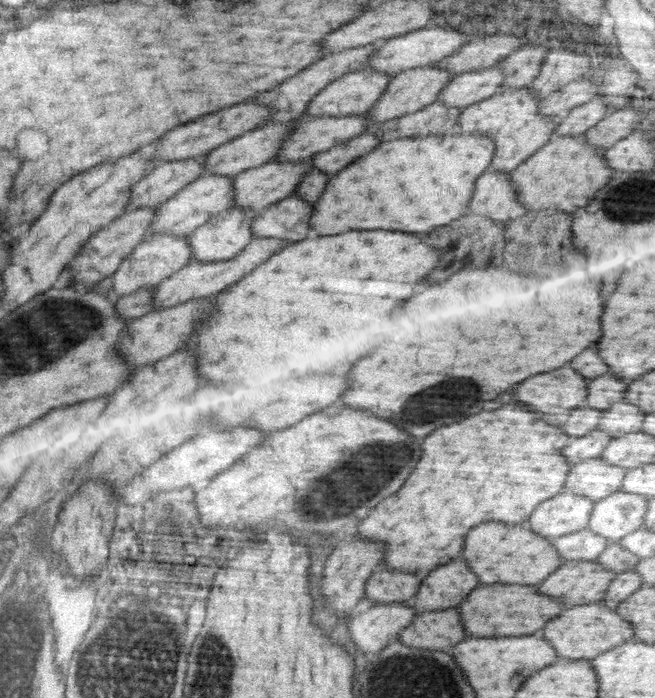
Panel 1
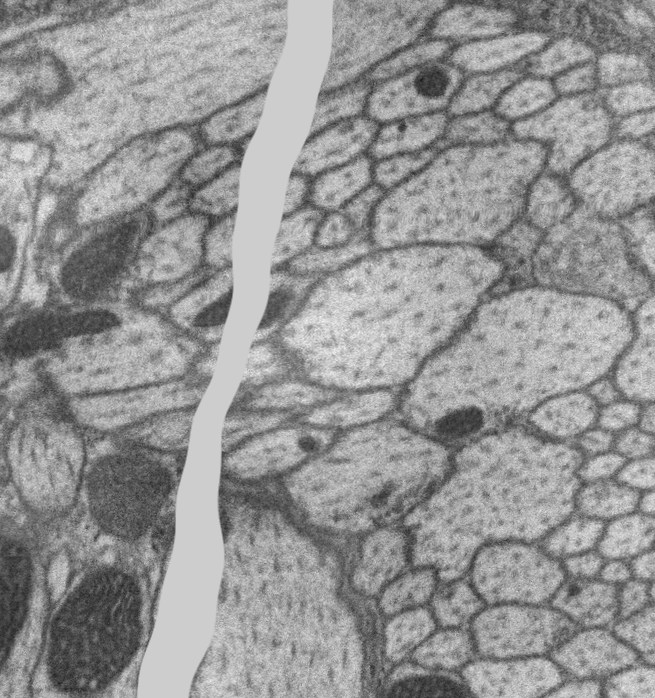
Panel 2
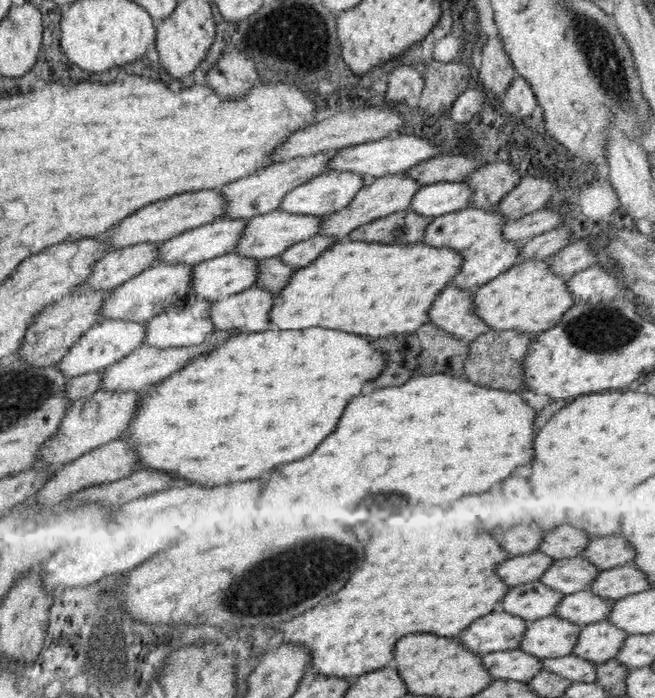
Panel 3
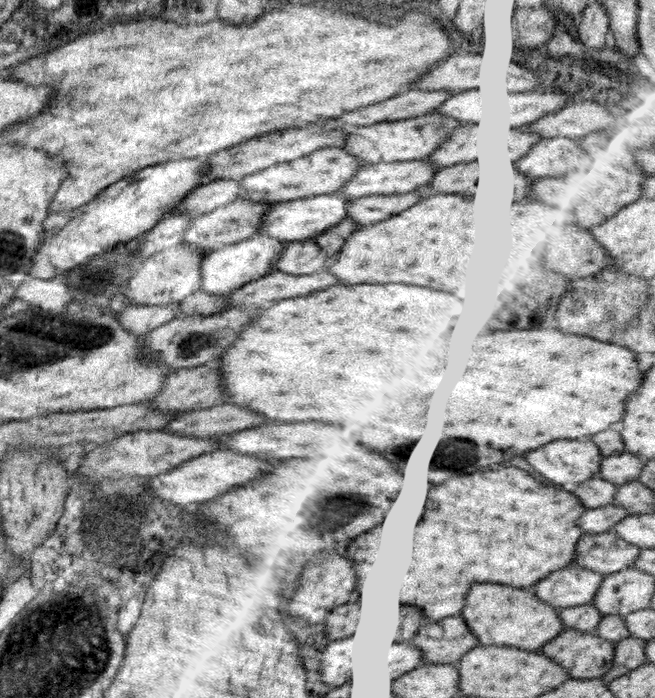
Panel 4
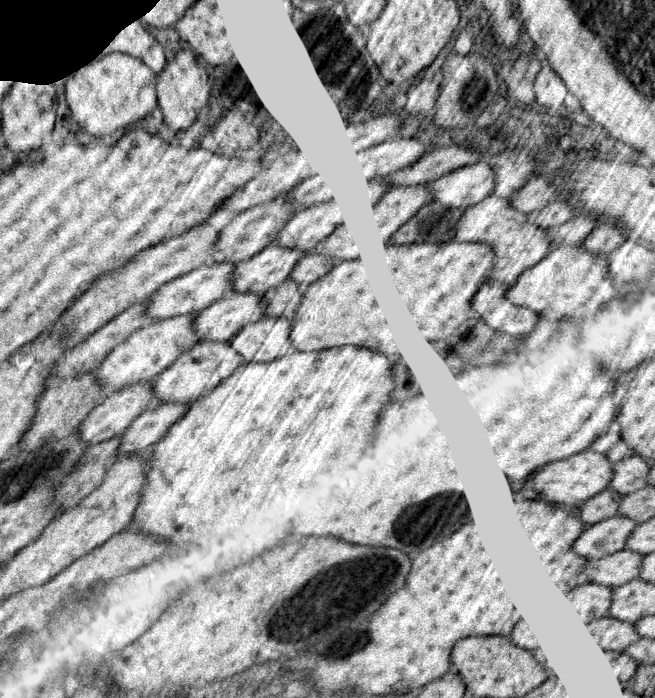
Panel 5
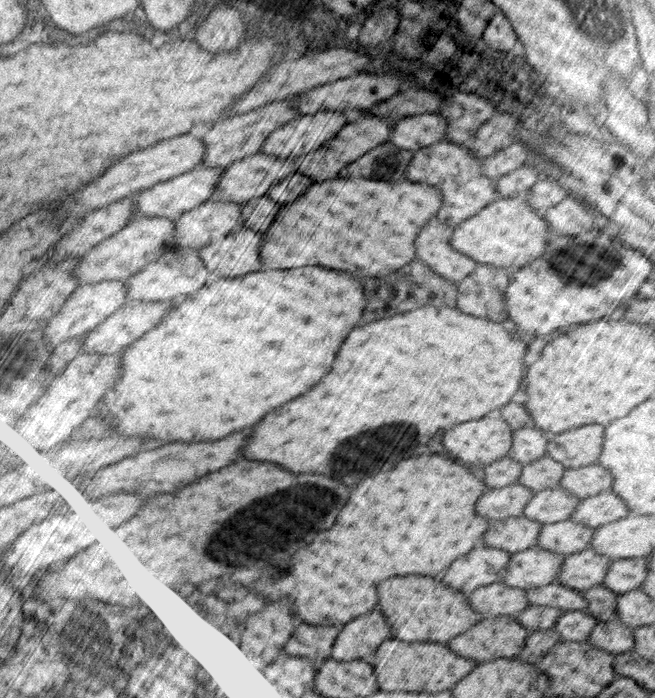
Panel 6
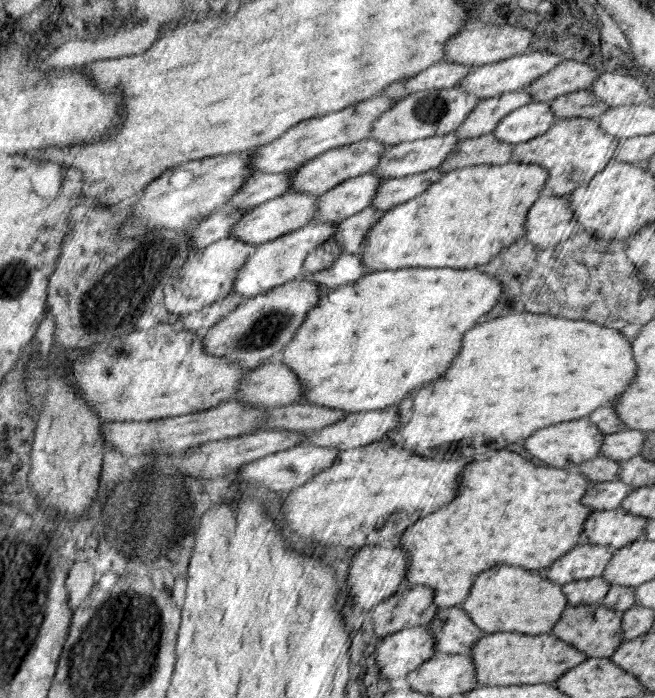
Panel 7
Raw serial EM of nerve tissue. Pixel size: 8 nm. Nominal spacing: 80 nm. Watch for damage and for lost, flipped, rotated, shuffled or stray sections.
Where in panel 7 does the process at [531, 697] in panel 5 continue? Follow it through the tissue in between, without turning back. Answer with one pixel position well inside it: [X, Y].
[593, 630]

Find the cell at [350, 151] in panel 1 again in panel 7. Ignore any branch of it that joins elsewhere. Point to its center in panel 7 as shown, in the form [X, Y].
[392, 192]

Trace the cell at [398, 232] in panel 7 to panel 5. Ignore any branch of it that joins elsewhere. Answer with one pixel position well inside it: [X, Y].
[418, 293]

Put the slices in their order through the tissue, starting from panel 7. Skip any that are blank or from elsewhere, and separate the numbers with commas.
7, 2, 4, 1, 3, 6, 5

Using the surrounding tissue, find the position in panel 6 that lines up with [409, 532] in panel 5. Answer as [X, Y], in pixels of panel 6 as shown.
[340, 467]

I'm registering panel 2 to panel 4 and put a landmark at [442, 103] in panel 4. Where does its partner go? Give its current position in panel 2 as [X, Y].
[429, 60]

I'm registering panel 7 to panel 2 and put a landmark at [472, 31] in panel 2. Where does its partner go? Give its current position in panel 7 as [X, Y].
[469, 60]

